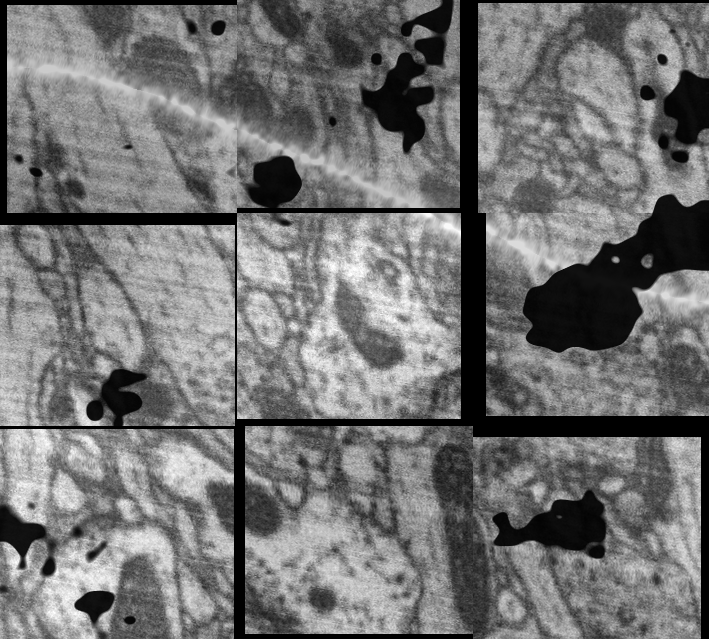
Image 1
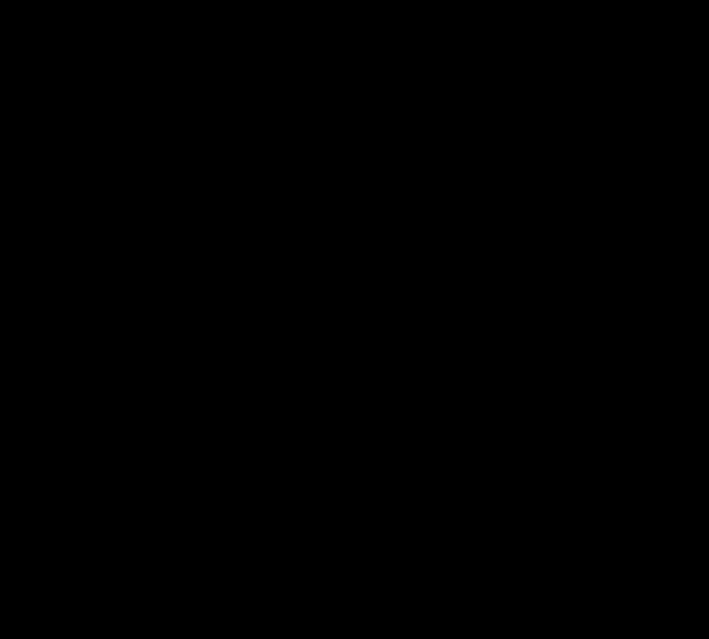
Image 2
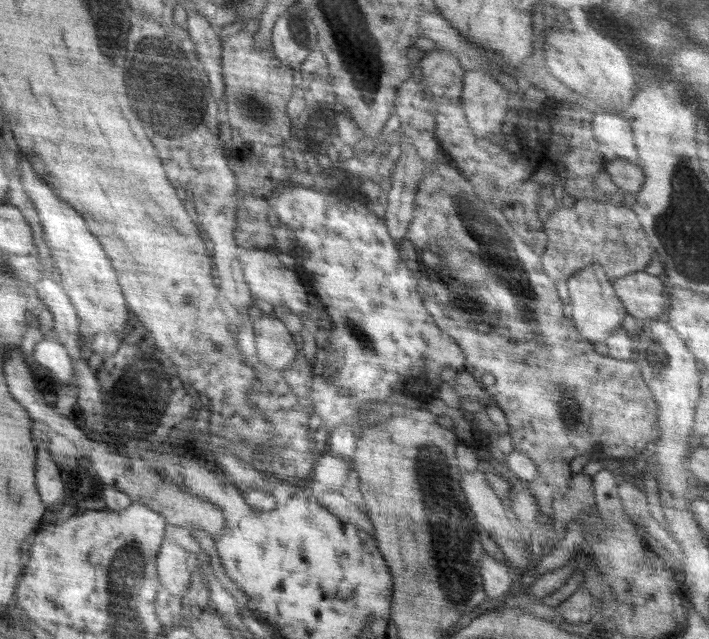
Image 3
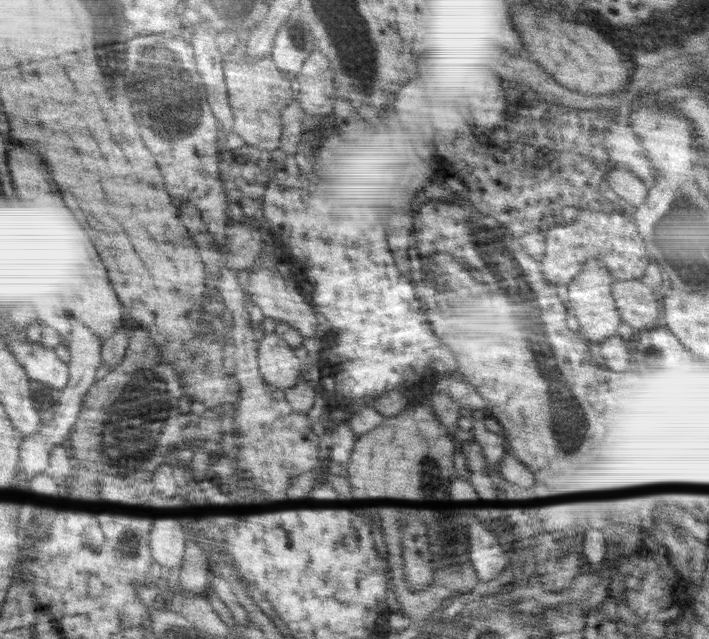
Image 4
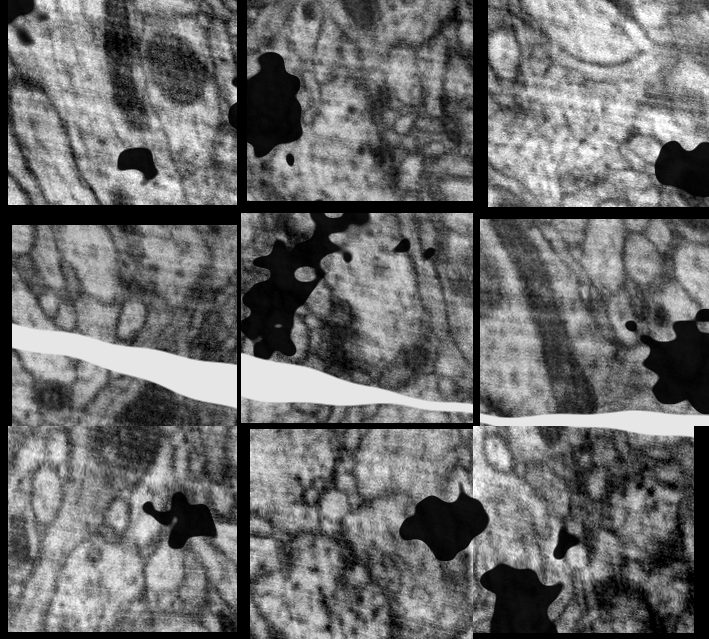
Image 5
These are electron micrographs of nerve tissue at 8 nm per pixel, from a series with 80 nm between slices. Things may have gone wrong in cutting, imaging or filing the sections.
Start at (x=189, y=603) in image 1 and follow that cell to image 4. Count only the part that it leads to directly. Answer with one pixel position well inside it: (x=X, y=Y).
(x=168, y=539)

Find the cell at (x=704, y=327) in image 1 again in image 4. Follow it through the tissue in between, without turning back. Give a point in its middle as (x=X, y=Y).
(x=698, y=322)

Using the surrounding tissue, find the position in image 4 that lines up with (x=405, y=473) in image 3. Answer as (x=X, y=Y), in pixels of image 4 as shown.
(x=405, y=488)

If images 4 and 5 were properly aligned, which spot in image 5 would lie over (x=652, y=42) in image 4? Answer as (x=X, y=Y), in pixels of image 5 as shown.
(x=669, y=19)

